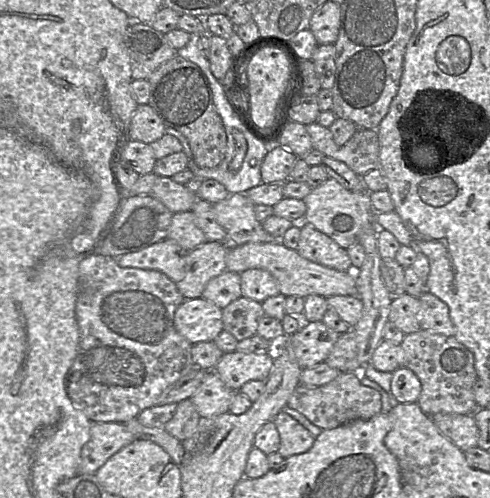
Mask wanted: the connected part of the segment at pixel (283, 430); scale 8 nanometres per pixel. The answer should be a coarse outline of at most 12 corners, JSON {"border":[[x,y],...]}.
{"border":[[281,411],[273,422],[284,459],[305,453],[316,437]]}

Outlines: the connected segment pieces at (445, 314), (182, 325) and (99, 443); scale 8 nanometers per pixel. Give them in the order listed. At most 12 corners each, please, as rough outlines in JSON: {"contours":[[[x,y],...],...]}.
{"contours":[[[420,296],[420,327],[454,336],[448,305]],[[202,297],[184,299],[174,327],[192,345],[224,330],[222,309]],[[92,423],[78,474],[95,474],[134,440],[123,423]]]}

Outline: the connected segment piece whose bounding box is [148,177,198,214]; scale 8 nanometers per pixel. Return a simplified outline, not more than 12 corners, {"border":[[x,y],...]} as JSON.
{"border":[[158,177],[150,194],[173,214],[191,211],[195,193]]}

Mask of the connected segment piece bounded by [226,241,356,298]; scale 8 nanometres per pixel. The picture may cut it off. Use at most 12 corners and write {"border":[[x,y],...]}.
{"border":[[280,241],[229,245],[226,269],[268,271],[285,297],[355,295],[354,271]]}

